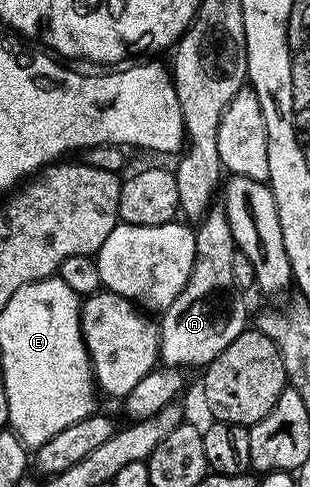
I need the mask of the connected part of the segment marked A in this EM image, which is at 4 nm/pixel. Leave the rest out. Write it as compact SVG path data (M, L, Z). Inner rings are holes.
M213 207L201 218L195 229L195 263L191 275L187 279L187 287L179 291L179 299L171 303L159 317L159 332L161 334L161 352L159 361L165 367L186 367L185 365L210 365L220 353L239 334L247 328L245 322L245 301L235 283L235 274L231 272L231 259L235 252L231 223L227 223L224 208Z

